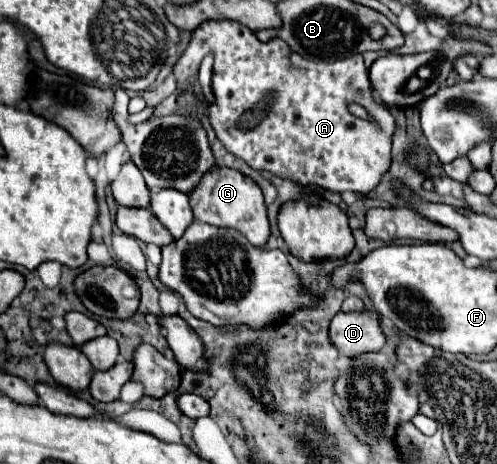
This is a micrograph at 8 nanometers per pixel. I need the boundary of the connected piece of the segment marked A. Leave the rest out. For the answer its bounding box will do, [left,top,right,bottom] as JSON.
[172,21,394,195]

